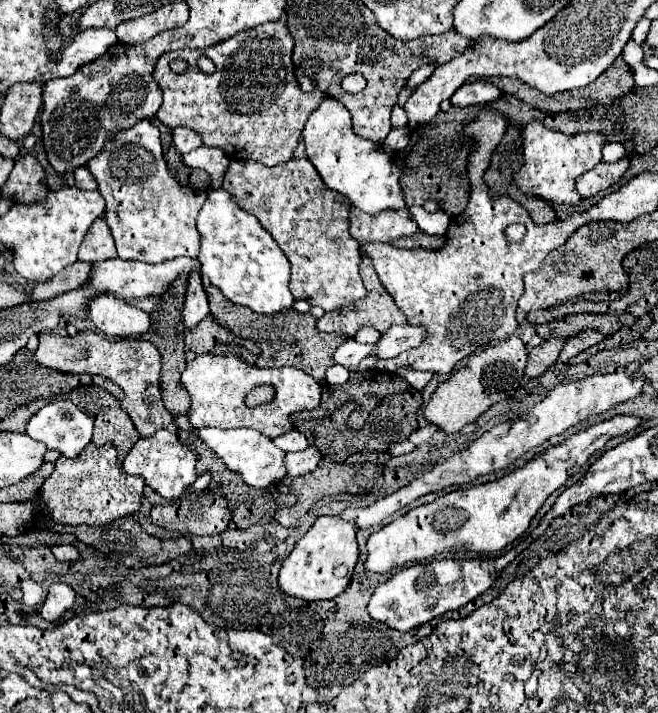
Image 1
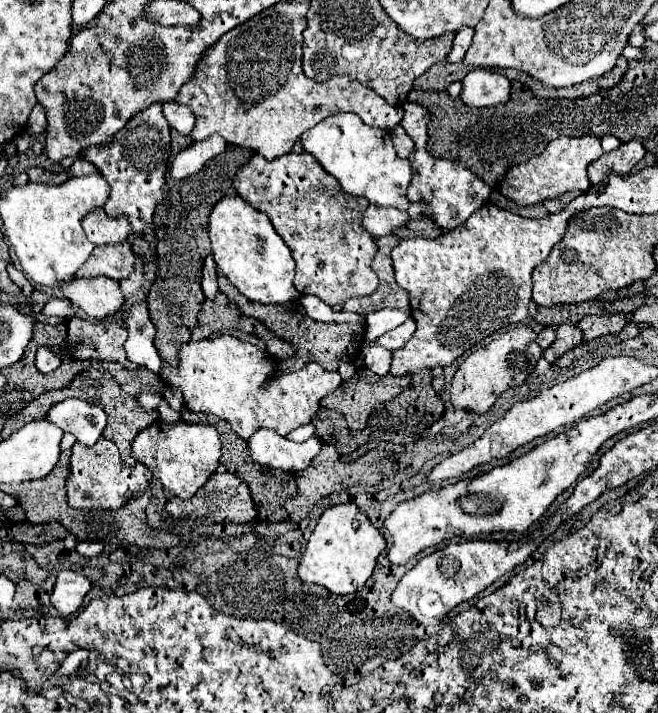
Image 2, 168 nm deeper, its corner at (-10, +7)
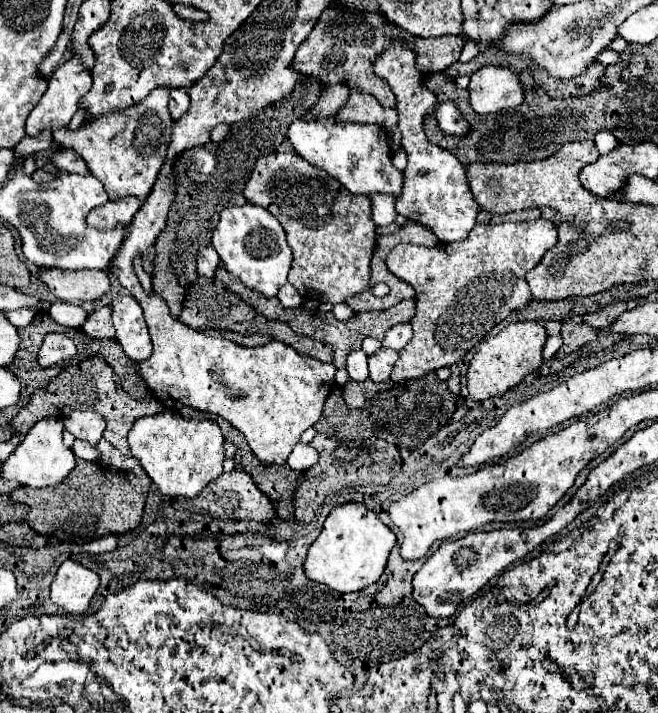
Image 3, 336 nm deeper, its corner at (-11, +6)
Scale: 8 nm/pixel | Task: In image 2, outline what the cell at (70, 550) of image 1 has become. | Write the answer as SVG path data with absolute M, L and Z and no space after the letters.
M80 541L76 547L76 551L80 555L86 555L86 557L96 557L102 553L102 549L104 549L102 543L88 543L88 541Z

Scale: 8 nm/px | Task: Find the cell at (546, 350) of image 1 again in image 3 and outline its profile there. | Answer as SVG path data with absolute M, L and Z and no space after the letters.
M567 320L567 322L561 324L561 336L563 336L563 346L561 346L561 350L557 352L559 358L563 358L565 354L575 352L575 350L579 350L581 346L585 346L587 342L595 340L595 338L597 338L597 330L589 328L587 324L575 324L575 322Z

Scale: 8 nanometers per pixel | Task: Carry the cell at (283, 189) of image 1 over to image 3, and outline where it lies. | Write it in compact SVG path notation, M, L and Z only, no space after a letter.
M273 152L261 156L253 168L249 182L245 184L245 198L255 206L263 206L269 210L287 234L287 244L293 250L293 266L289 272L289 284L307 298L319 302L345 302L345 298L355 296L363 290L369 290L371 280L371 256L377 240L377 226L371 222L371 200L365 196L355 196L347 192L343 186L333 184L335 178L327 176L323 170L311 166L299 154L291 152Z

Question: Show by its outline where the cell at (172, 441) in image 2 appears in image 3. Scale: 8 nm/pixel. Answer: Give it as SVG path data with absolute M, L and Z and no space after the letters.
M165 410L139 418L127 440L131 454L165 496L193 498L223 472L223 434L213 420L185 420L177 412Z

